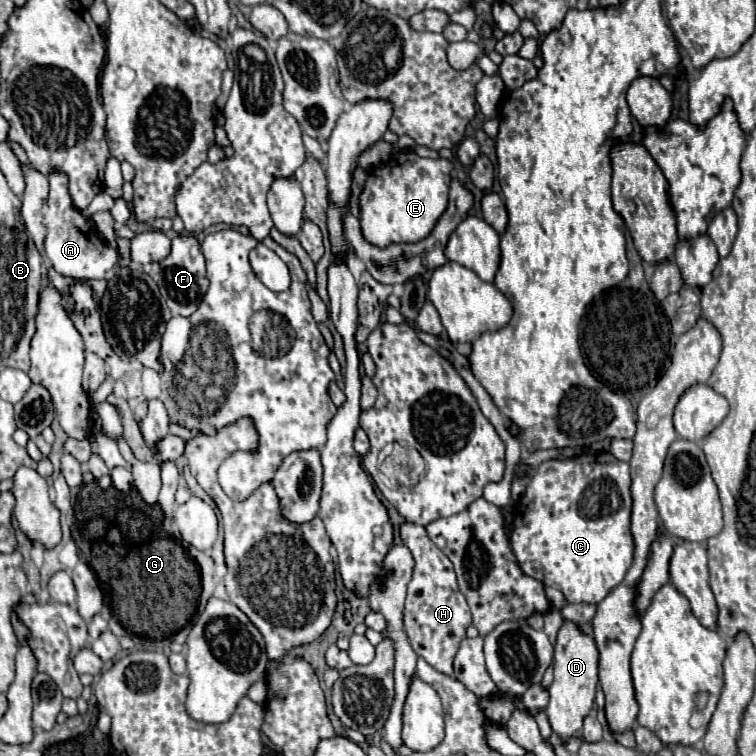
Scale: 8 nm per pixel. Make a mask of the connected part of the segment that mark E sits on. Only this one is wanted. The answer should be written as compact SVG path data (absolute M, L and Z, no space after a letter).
M419 156L415 162L405 160L399 164L397 160L389 160L387 164L371 170L359 196L359 222L363 238L379 248L427 238L435 222L447 210L451 172L451 160L429 160Z

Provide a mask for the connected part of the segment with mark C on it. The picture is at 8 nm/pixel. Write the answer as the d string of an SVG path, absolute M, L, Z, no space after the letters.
M601 452L595 456L581 454L569 460L543 462L513 510L509 536L521 570L527 576L543 582L545 586L561 590L569 604L599 604L607 596L607 592L623 580L633 562L633 536L629 530L629 484L629 464L613 458L609 452Z

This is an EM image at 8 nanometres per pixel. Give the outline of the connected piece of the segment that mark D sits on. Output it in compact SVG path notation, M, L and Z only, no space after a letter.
M565 622L563 628L559 630L557 644L555 644L555 680L549 686L551 700L547 704L547 718L553 728L553 732L567 744L577 730L583 728L585 716L593 710L595 706L595 690L597 690L597 646L593 638L581 634L573 622Z

